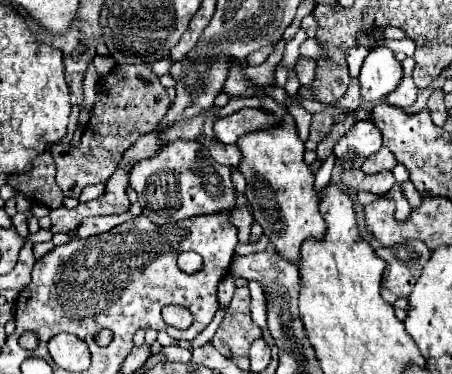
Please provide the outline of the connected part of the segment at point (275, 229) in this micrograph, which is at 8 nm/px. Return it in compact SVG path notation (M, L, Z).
M234 60L228 72L228 78L224 82L224 92L232 98L248 98L256 96L260 100L260 108L280 116L280 124L270 128L270 130L258 130L258 132L248 132L236 140L236 146L242 152L242 162L238 170L246 178L246 198L254 208L254 220L262 224L264 234L276 248L284 260L298 262L300 258L300 246L306 238L320 238L324 236L326 224L324 218L318 212L318 202L320 194L312 190L314 184L314 174L310 172L308 164L304 162L304 144L298 138L296 124L288 110L270 98L258 84L254 84L246 74L246 62Z

